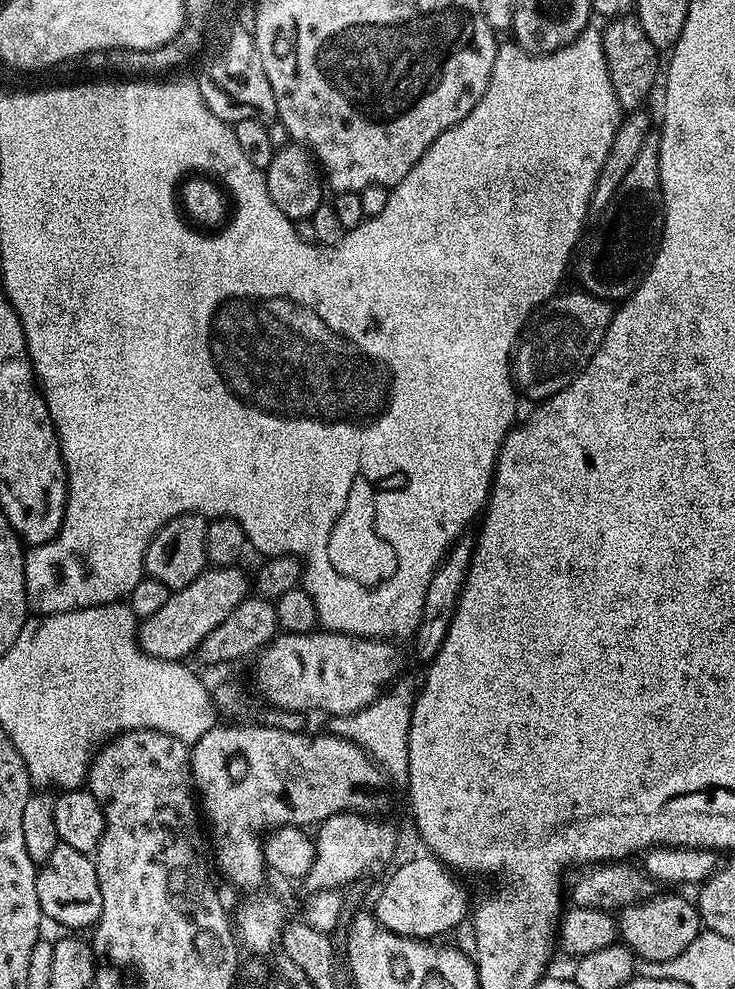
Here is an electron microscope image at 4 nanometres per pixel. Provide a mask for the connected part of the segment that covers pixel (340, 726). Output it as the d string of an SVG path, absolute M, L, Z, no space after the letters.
M381 694L372 704L357 709L348 716L331 717L331 731L337 736L354 742L363 748L385 773L407 777L408 774L408 731L412 721L412 710L409 701L404 701L400 696Z

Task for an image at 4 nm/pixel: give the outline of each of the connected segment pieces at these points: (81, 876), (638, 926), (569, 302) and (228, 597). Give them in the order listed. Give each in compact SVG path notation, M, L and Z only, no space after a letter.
M57 844L50 858L39 865L36 889L41 913L56 924L92 926L100 919L100 887L93 857L74 850L69 844Z
M653 894L627 905L618 916L619 939L644 962L669 960L682 954L701 930L702 921L695 903L680 896Z
M583 290L575 291L564 292L561 296L553 294L539 305L525 320L512 349L510 371L515 387L523 395L525 392L533 396L536 402L555 396L565 387L569 377L600 347L608 323L612 321L614 308L609 301Z
M240 566L205 567L200 576L194 578L194 582L190 582L185 588L175 589L161 608L154 610L154 614L143 617L139 621L138 639L140 641L140 649L154 658L183 661L186 658L184 656L188 655L194 648L196 650L205 637L238 606L240 600L249 595L248 584L250 588L249 577L248 580L244 577L244 572L240 569Z

